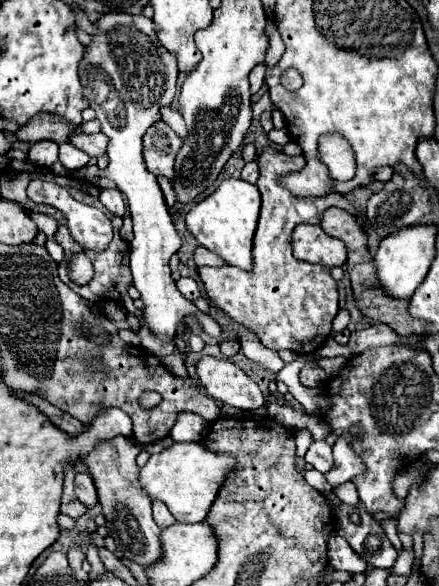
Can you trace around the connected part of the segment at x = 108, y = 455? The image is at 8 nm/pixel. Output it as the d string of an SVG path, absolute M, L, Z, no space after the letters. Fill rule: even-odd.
M115 436L111 440L97 442L95 448L81 458L81 462L87 466L95 482L99 504L107 520L105 526L109 536L115 540L117 550L121 550L125 558L145 566L157 558L157 552L161 552L161 544L157 540L157 536L161 534L161 528L155 524L151 516L151 500L141 492L141 486L137 484L135 458L139 452L141 452L141 446L133 438Z

